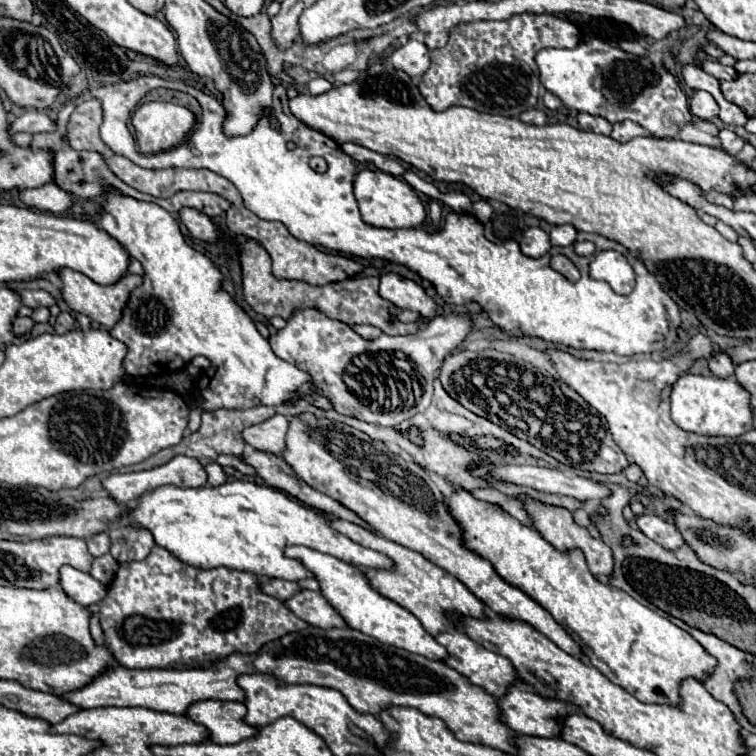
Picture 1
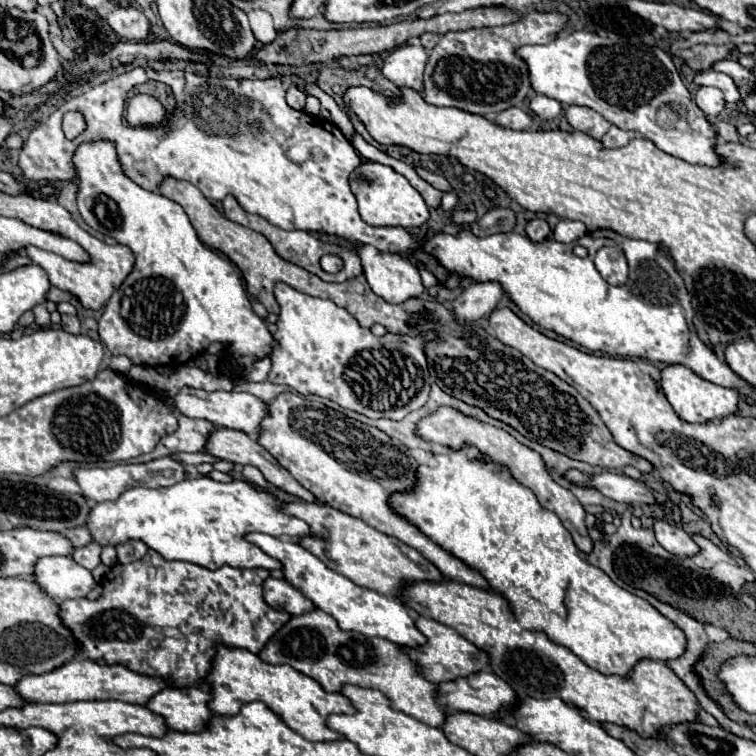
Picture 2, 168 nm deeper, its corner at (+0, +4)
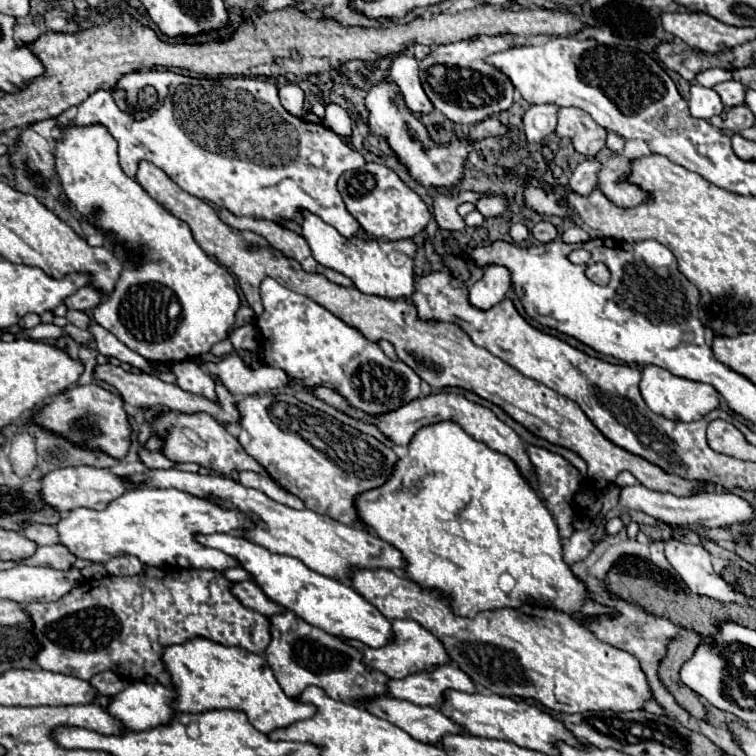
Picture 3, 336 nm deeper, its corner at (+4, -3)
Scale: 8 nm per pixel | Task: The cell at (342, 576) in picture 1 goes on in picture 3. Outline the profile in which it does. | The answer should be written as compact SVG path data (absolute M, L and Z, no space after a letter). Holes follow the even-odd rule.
M196 534L194 540L200 542L202 546L222 550L224 554L238 560L238 564L252 576L252 580L266 594L268 600L294 612L304 622L320 628L332 636L338 636L338 638L342 636L342 638L360 640L372 648L380 648L390 642L390 638L392 638L390 620L384 618L352 586L310 570L298 558L272 554L270 550L266 550L258 544L252 544L236 534Z

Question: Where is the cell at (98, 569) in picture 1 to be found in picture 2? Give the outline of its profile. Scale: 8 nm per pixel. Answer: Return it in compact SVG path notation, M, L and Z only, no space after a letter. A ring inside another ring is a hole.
M90 543L88 547L80 547L72 553L74 561L82 567L86 567L88 571L94 571L102 561L100 561L100 553L102 553L102 545L98 543Z

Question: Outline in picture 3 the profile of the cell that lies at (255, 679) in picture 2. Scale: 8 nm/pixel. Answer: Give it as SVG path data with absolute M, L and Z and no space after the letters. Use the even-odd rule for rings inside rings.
M198 636L182 644L166 646L162 652L162 662L164 670L170 674L176 694L172 708L180 712L218 708L240 710L248 716L248 722L262 734L290 726L298 720L306 720L316 712L312 704L300 704L296 702L296 698L288 698L284 694L272 674L272 668L262 656L240 650L236 646L220 646L218 642Z

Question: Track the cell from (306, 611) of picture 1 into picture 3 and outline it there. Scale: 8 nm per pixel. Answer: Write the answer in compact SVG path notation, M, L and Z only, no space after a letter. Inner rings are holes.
M242 580L242 582L234 582L230 592L242 602L242 606L256 610L264 616L276 614L276 612L284 612L280 610L280 606L276 606L274 602L268 602L268 598L264 598L264 594L260 594L260 590L256 590L256 584L250 580Z

